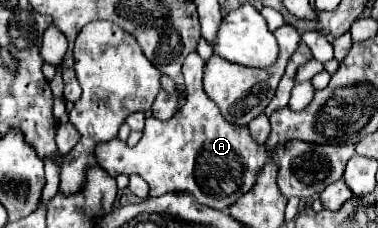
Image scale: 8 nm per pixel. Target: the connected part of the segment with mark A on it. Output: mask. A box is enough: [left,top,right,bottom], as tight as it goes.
[96,52,267,210]

